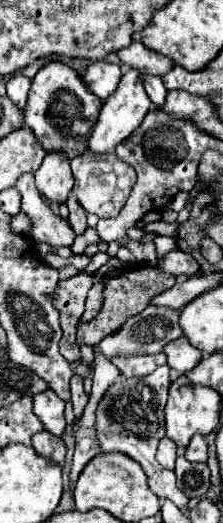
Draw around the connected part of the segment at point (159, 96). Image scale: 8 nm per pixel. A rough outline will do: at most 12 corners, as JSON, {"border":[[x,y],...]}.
{"border":[[141,73],[139,79],[155,107],[167,97],[161,77]]}

